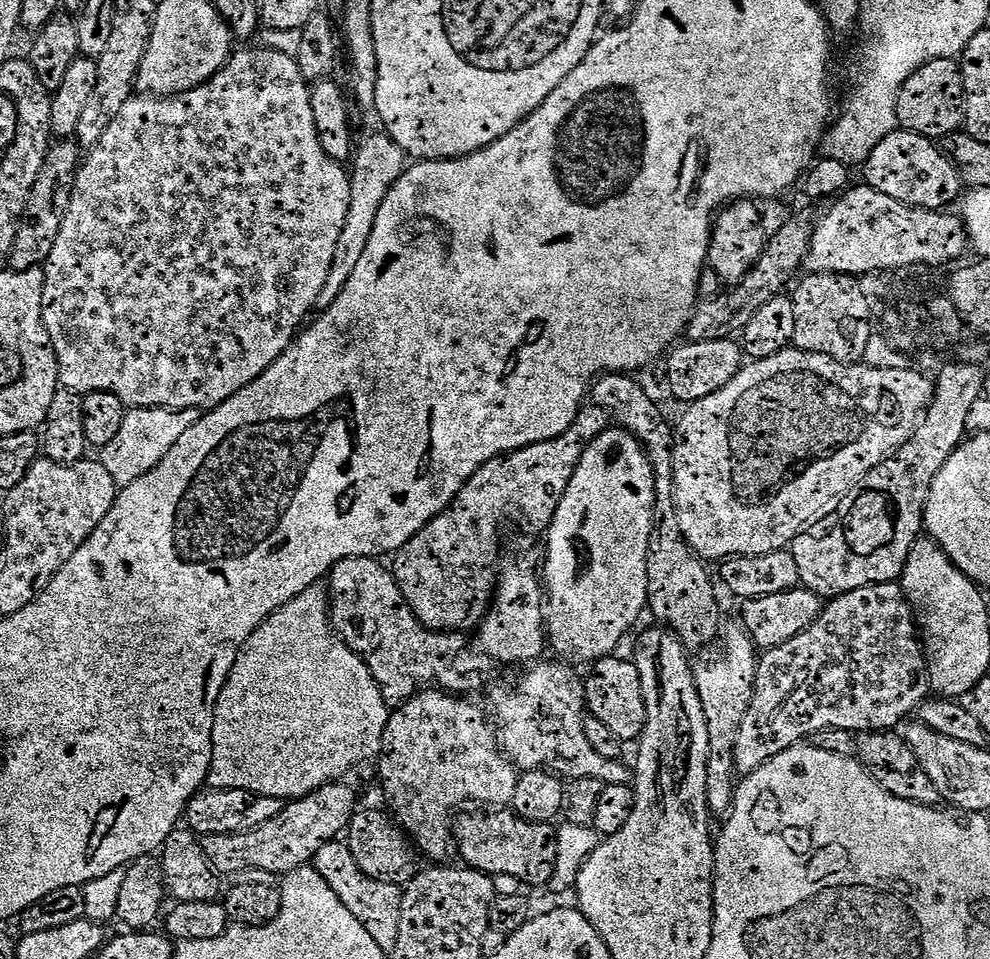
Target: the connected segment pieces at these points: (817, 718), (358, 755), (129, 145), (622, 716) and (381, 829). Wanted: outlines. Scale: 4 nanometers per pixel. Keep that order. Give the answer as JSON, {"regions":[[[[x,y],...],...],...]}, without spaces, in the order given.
{"regions":[[[[899,583],[866,586],[865,588],[859,588],[853,592],[847,592],[841,596],[829,599],[823,605],[823,611],[820,616],[808,629],[802,630],[800,634],[790,638],[784,645],[767,649],[759,657],[756,665],[756,693],[752,696],[752,705],[742,722],[742,730],[738,730],[738,742],[734,748],[737,773],[741,777],[749,776],[751,772],[758,770],[767,760],[773,760],[775,756],[782,754],[788,748],[795,748],[801,742],[812,738],[808,736],[814,735],[815,732],[824,732],[827,728],[837,728],[840,732],[856,732],[855,734],[887,732],[899,729],[909,719],[907,716],[911,712],[913,715],[929,699],[929,696],[927,658],[921,641],[921,633],[917,629],[916,617],[913,615],[912,606],[904,596],[904,591]]],[[[323,583],[312,584],[298,598],[286,602],[286,606],[279,608],[266,622],[250,634],[250,638],[241,646],[238,658],[230,670],[230,678],[226,678],[226,686],[222,686],[222,694],[218,694],[218,702],[214,710],[214,734],[212,735],[212,761],[208,771],[208,784],[213,788],[237,788],[250,790],[254,794],[266,794],[270,798],[278,798],[285,802],[301,800],[324,784],[340,782],[351,768],[364,764],[367,760],[375,761],[380,754],[380,747],[384,745],[384,731],[388,725],[390,709],[382,698],[382,690],[378,690],[378,682],[374,674],[366,666],[364,659],[350,647],[332,627],[330,619],[330,596]]],[[[263,46],[255,47],[248,48],[245,52],[233,51],[232,55],[228,57],[227,64],[217,70],[205,84],[199,84],[194,90],[186,90],[177,96],[133,94],[126,102],[126,106],[122,106],[118,118],[114,118],[114,122],[110,122],[106,134],[102,134],[102,142],[95,144],[81,163],[80,173],[76,175],[74,190],[70,198],[70,210],[66,210],[66,218],[62,218],[62,230],[58,230],[58,242],[54,242],[54,250],[50,250],[48,263],[43,265],[42,318],[46,322],[46,330],[50,334],[54,354],[58,358],[61,388],[68,388],[72,392],[81,394],[109,392],[117,396],[129,409],[198,408],[211,410],[229,400],[234,394],[241,392],[246,385],[253,384],[292,345],[292,341],[301,331],[302,325],[309,319],[308,311],[311,313],[315,309],[318,293],[322,291],[322,286],[326,286],[326,278],[330,278],[330,266],[334,266],[334,254],[338,250],[338,238],[342,238],[342,226],[346,226],[346,214],[350,214],[352,177],[349,169],[343,163],[330,158],[329,154],[326,154],[326,150],[323,149],[311,106],[312,89],[307,80],[304,80],[299,66],[296,65],[296,57],[287,56]]],[[[606,656],[602,660],[597,660],[591,665],[592,673],[584,680],[584,702],[587,711],[598,722],[604,723],[608,729],[625,742],[639,741],[641,734],[646,726],[646,702],[642,694],[642,678],[638,674],[635,663],[632,660],[620,660],[616,656]]],[[[360,810],[352,817],[346,833],[346,843],[360,870],[380,882],[405,887],[420,871],[419,851],[411,837],[386,812]]]]}

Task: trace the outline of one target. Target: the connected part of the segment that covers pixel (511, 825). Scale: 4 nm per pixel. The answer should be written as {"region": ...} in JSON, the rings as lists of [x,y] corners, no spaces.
{"region":[[[464,810],[454,820],[454,848],[467,867],[491,877],[514,875],[528,886],[550,884],[558,862],[556,837],[557,829],[551,823],[523,820],[511,810]]]}

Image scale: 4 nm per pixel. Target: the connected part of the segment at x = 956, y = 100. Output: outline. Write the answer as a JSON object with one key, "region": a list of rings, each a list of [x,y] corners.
{"region":[[[955,59],[935,60],[922,66],[898,94],[899,127],[929,138],[943,138],[964,128],[964,79]]]}

